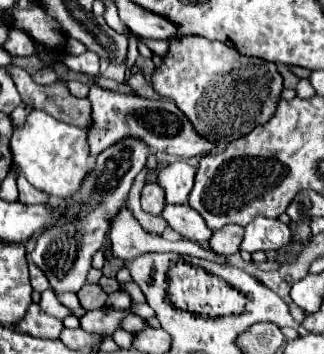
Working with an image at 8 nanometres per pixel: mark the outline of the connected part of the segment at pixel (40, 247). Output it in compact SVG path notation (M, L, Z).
M132 137L122 139L120 143L114 143L112 147L104 149L96 157L92 171L88 173L76 195L76 201L68 209L66 219L72 221L62 221L38 237L30 257L34 265L44 271L54 291L78 291L86 283L92 255L102 247L104 235L108 231L108 223L126 203L132 181L144 169L148 153L150 147L144 141Z

